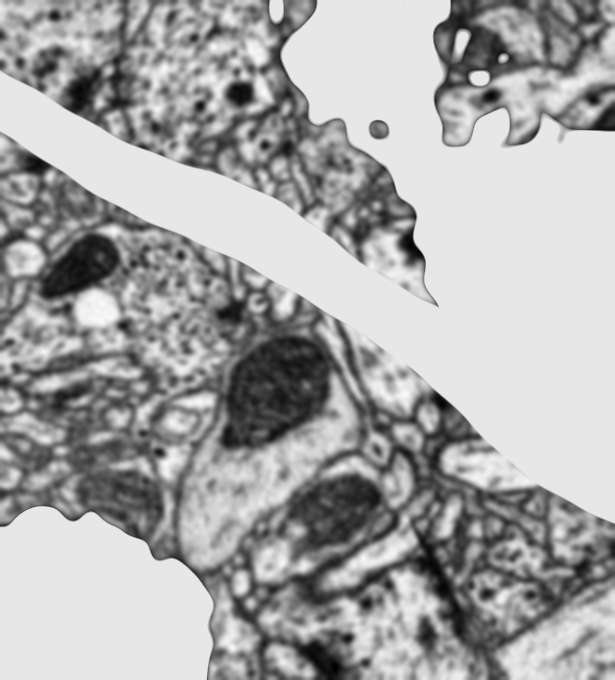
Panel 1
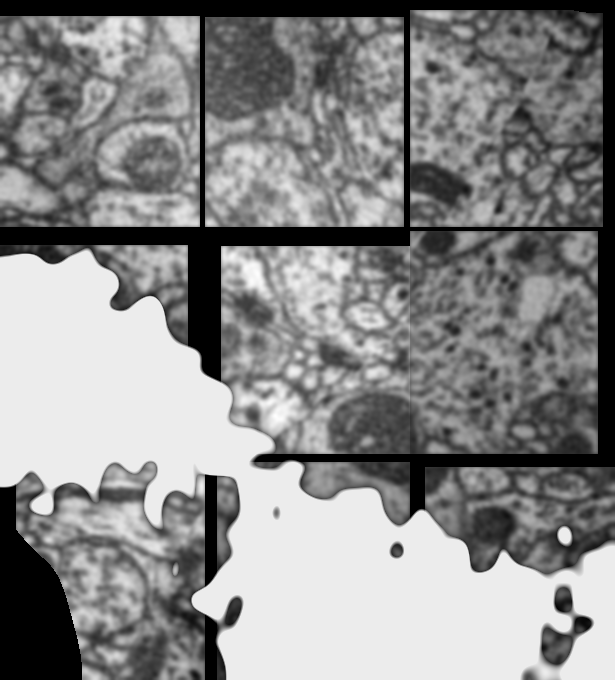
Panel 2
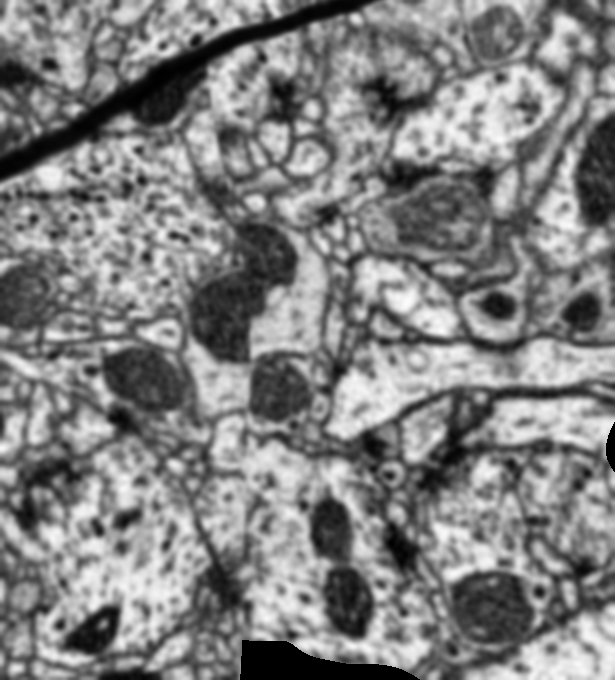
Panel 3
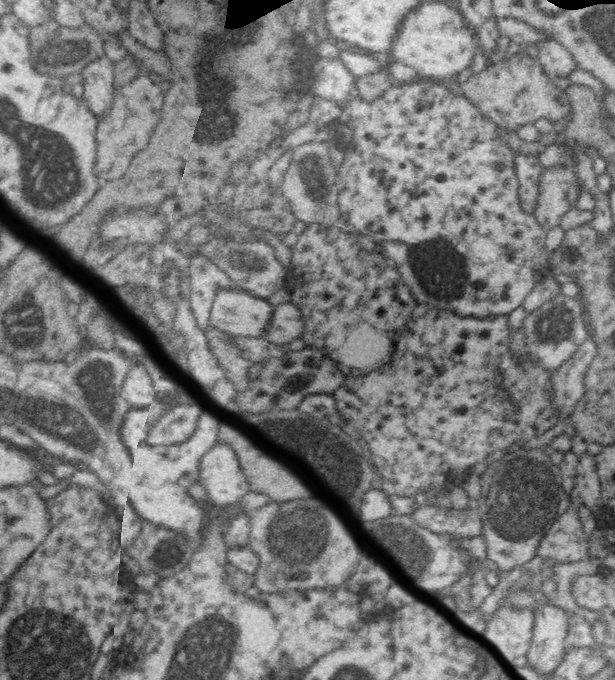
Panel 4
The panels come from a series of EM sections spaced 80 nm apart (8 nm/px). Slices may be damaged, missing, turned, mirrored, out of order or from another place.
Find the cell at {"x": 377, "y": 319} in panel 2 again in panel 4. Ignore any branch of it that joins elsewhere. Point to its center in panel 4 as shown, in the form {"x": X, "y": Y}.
{"x": 233, "y": 311}

